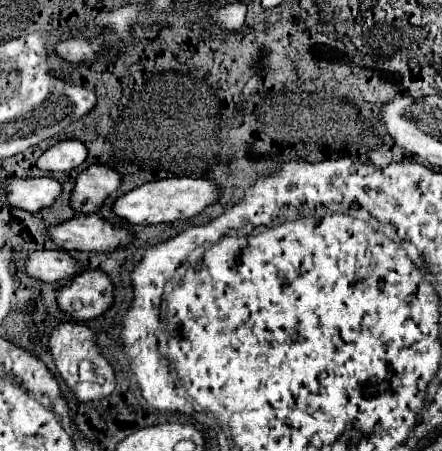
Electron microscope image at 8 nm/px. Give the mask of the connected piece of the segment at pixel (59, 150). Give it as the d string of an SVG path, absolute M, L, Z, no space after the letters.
M64 140L48 148L36 162L44 172L66 172L80 166L88 156L88 150L78 140Z

